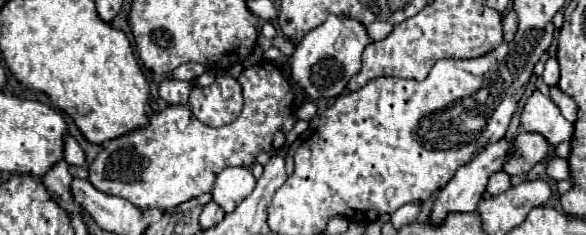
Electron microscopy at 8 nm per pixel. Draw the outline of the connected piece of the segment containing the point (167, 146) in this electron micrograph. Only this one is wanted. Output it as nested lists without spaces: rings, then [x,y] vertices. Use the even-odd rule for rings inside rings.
[[[263,62],[244,69],[238,81],[242,83],[242,91],[244,91],[244,109],[236,121],[224,127],[208,127],[192,115],[188,105],[168,105],[164,111],[152,115],[146,127],[130,131],[118,139],[104,143],[104,149],[98,153],[94,163],[88,167],[90,183],[102,193],[128,199],[138,209],[156,207],[156,209],[166,211],[198,195],[210,193],[214,189],[214,179],[218,171],[226,167],[236,167],[236,165],[250,167],[256,161],[256,155],[260,151],[270,151],[274,133],[280,129],[288,133],[294,127],[296,119],[294,119],[290,85],[284,79],[284,75],[271,63]]]

